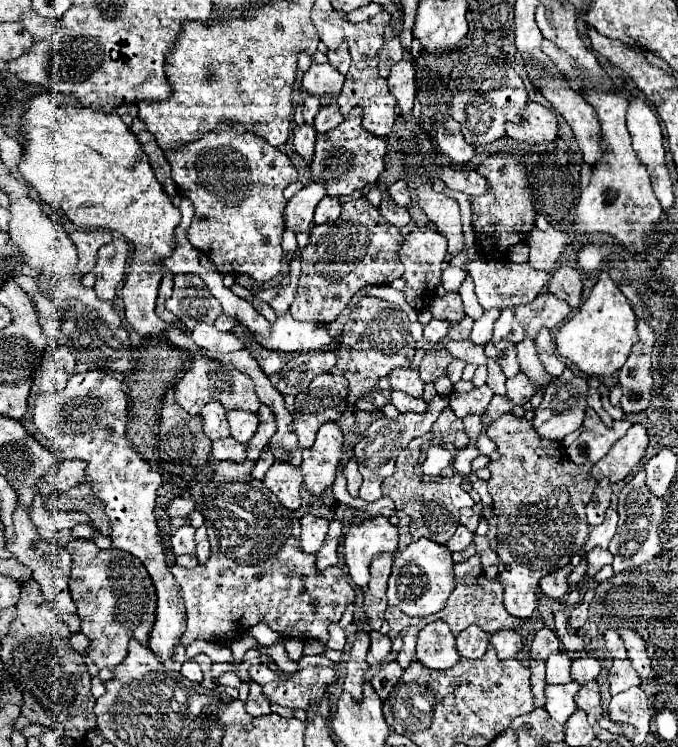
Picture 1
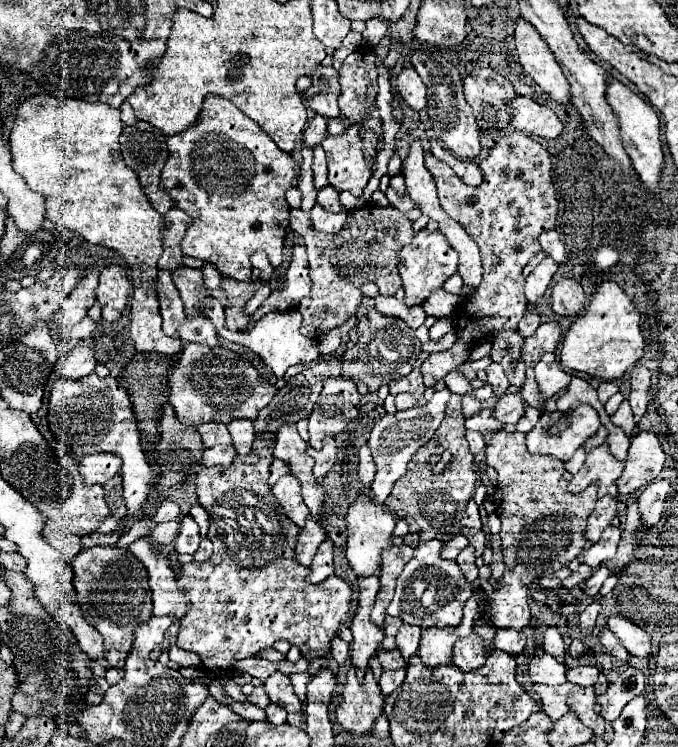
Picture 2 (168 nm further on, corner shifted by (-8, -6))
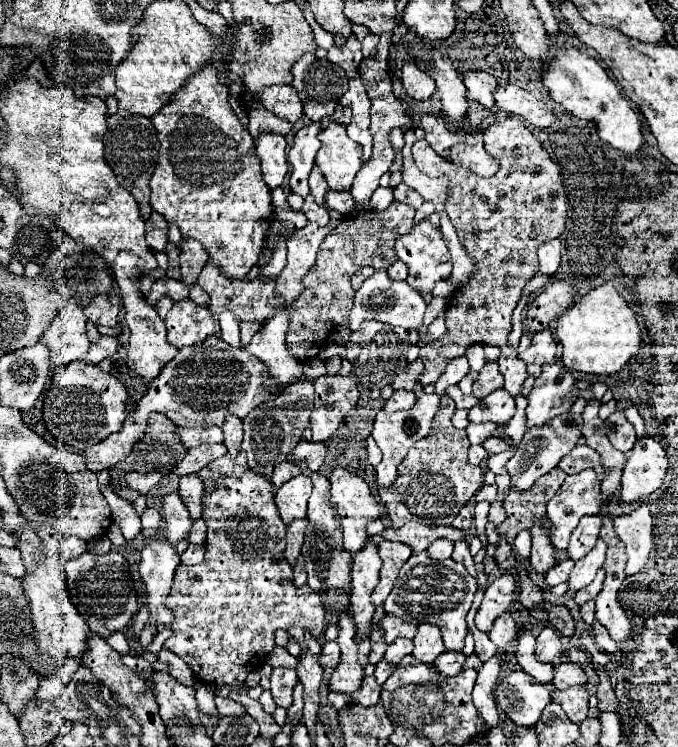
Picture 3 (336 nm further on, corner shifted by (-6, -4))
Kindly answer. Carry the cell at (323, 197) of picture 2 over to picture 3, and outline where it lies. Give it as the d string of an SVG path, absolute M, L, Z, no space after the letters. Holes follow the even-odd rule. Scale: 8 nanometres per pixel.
M329 190L329 192L325 194L325 208L337 210L339 214L347 216L347 214L353 212L355 200L353 200L351 192L333 192L333 190Z

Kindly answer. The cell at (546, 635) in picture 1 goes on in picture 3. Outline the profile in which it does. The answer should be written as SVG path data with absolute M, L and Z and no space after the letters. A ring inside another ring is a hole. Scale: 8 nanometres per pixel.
M543 628L541 634L537 636L537 658L541 658L541 662L549 662L549 664L559 664L563 650L561 650L561 640L559 634L553 628Z

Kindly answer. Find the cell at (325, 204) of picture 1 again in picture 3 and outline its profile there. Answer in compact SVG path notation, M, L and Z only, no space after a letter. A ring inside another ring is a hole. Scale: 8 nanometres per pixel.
M311 194L305 196L305 204L303 204L301 210L305 212L305 216L307 216L309 222L315 222L315 224L319 224L319 226L327 226L327 224L331 222L329 210L327 210L325 206L319 206L319 204L313 200Z

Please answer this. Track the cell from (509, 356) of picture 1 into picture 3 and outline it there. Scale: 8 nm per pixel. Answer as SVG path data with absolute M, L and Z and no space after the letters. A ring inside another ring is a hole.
M533 132L509 138L507 142L503 142L503 138L499 140L499 136L497 140L491 136L491 144L487 142L487 152L497 160L499 170L491 178L477 178L469 174L469 170L445 162L445 158L441 158L429 146L429 142L417 140L413 146L413 158L421 172L449 180L445 210L477 266L469 284L455 290L453 302L445 312L449 332L437 342L421 348L419 358L425 370L419 380L423 386L437 382L437 378L445 372L447 362L463 356L469 344L491 344L501 350L499 366L501 374L507 378L505 390L511 396L517 396L521 394L521 384L527 378L527 370L517 358L517 350L507 346L511 334L511 314L525 282L539 266L537 246L543 240L561 238L565 234L565 222L569 222L569 198L565 198L565 190L561 190L557 162L549 158L547 144Z

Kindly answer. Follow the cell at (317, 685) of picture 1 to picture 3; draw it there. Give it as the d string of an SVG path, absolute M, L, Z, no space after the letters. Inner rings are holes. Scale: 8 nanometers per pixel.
M273 668L271 674L271 692L273 700L281 708L291 708L293 704L293 688L297 684L297 672L287 668Z

